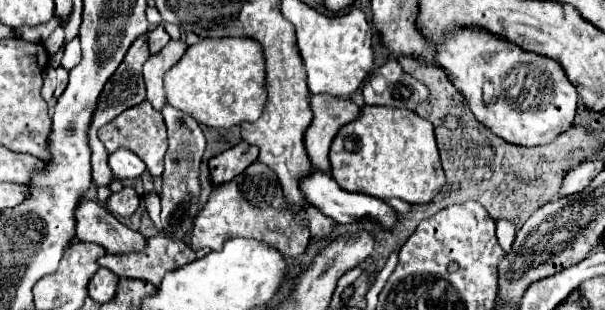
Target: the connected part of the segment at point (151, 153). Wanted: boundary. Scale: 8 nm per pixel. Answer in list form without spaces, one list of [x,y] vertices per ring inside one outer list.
[[[147,101],[133,105],[131,109],[125,109],[111,123],[103,125],[99,129],[99,139],[103,141],[107,153],[113,153],[113,151],[125,147],[125,149],[129,149],[129,151],[133,151],[135,155],[141,157],[141,161],[147,165],[147,169],[153,177],[163,173],[163,157],[165,157],[165,151],[167,151],[167,129],[165,129],[163,117]]]

